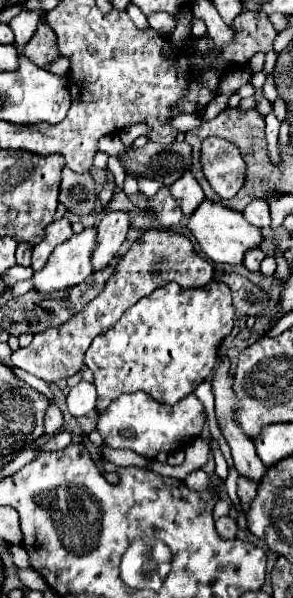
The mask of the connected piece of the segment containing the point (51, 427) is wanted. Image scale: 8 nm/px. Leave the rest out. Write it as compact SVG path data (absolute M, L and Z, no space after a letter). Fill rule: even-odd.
M50 405L50 407L48 407L46 417L44 417L44 427L46 427L46 433L48 433L48 435L54 435L54 433L62 427L62 413L58 411L56 405ZM56 415L60 417L60 421L56 421Z

